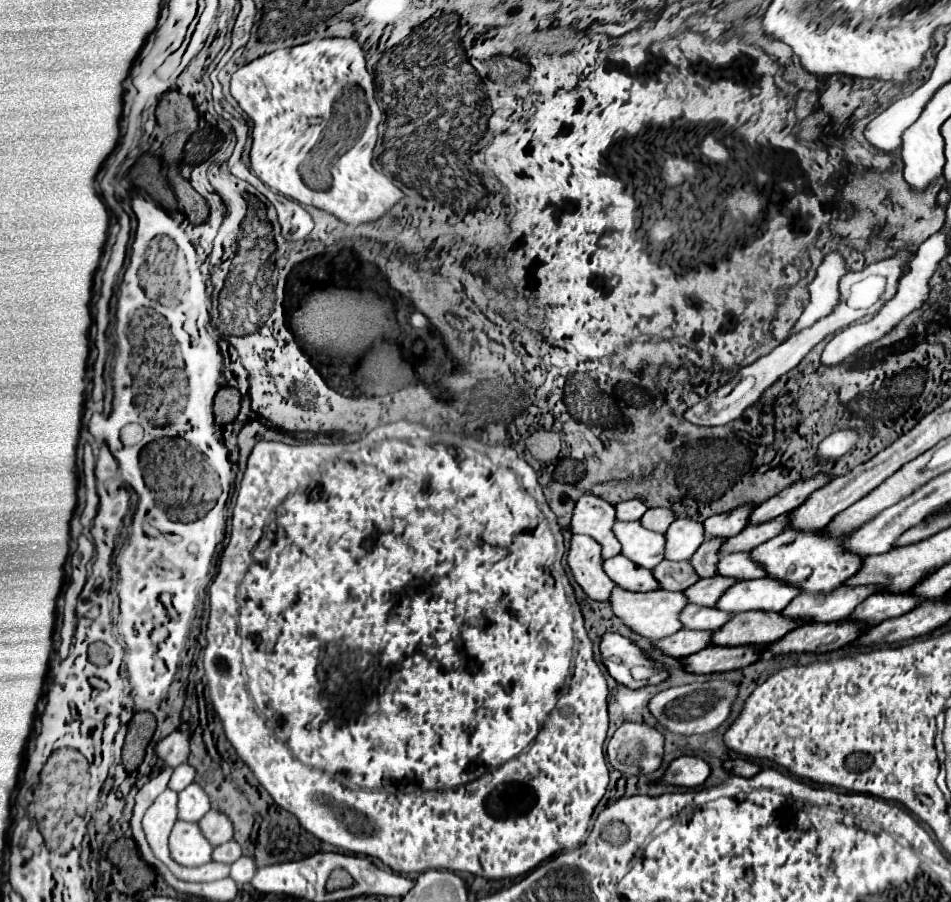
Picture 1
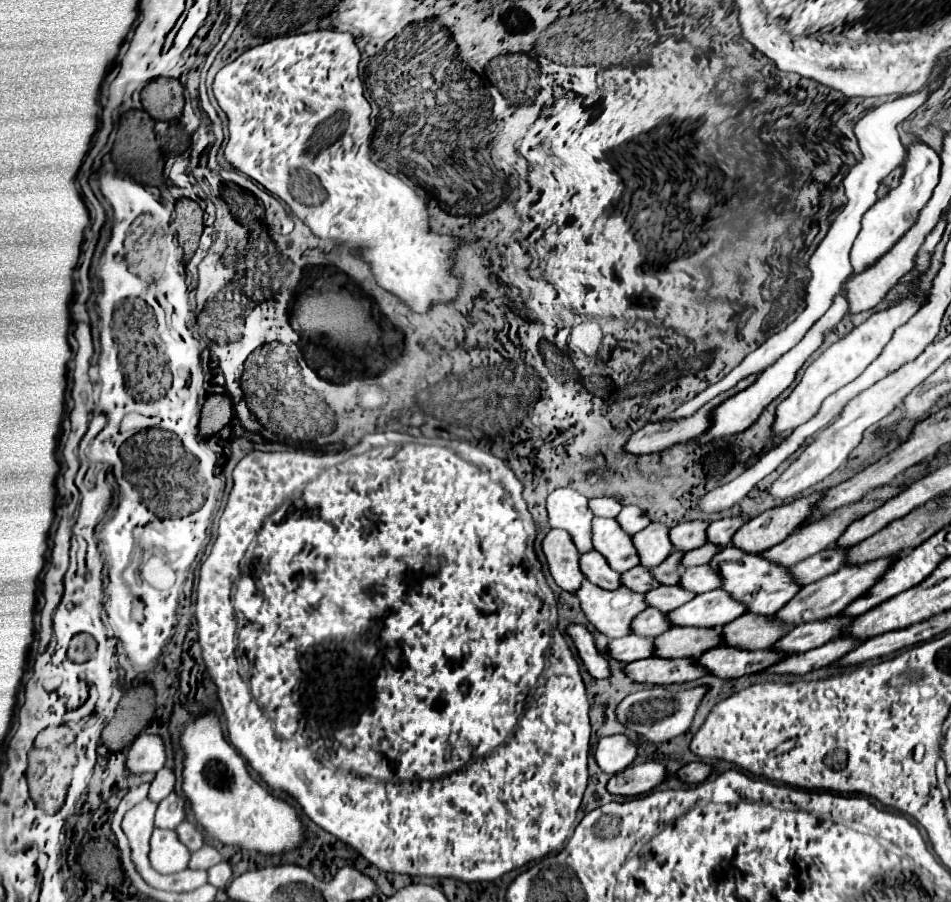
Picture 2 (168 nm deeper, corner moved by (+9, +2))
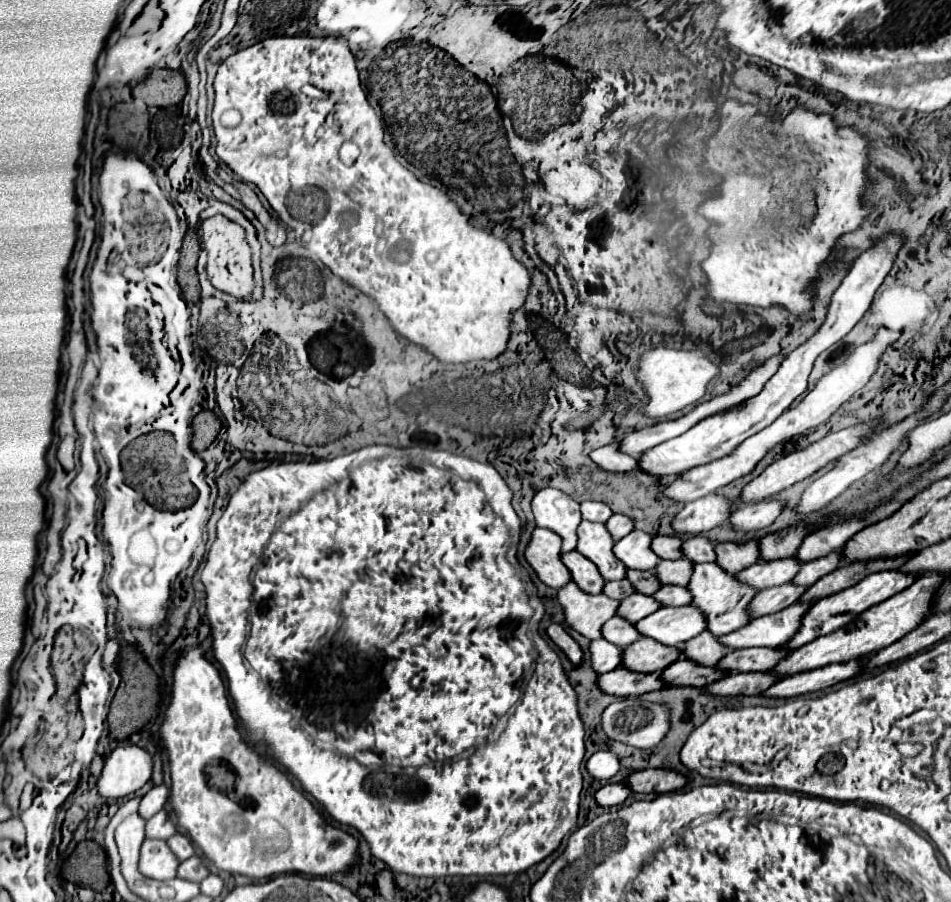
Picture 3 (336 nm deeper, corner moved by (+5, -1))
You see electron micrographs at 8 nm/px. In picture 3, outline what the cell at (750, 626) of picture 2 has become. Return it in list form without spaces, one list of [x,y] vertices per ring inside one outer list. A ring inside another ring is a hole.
[[[703,631],[699,637],[687,641],[685,649],[683,649],[683,655],[687,659],[693,659],[693,661],[699,661],[701,665],[717,665],[731,649],[725,647],[723,643],[719,643],[717,635],[709,633],[709,631]]]

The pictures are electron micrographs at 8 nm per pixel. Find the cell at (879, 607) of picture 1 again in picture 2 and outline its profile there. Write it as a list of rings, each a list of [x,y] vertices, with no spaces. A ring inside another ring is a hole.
[[[831,616],[825,620],[801,624],[797,628],[789,630],[787,634],[783,634],[783,638],[779,638],[779,642],[775,642],[771,646],[771,650],[791,650],[791,654],[801,654],[801,652],[813,650],[813,648],[823,646],[825,642],[831,642],[833,638],[837,638],[839,630],[845,628],[847,624],[851,624],[851,620],[853,618]]]

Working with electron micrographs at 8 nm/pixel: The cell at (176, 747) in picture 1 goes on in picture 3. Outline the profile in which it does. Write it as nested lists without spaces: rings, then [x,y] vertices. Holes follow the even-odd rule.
[[[119,745],[107,759],[99,779],[103,797],[125,797],[141,789],[153,775],[153,757],[137,745]]]

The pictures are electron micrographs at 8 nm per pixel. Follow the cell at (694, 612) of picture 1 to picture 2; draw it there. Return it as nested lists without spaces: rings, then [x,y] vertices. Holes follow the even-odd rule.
[[[647,608],[647,610],[639,612],[639,616],[635,616],[635,622],[631,622],[631,632],[637,636],[655,638],[671,628],[667,618],[663,618],[663,616],[665,614],[655,608]]]

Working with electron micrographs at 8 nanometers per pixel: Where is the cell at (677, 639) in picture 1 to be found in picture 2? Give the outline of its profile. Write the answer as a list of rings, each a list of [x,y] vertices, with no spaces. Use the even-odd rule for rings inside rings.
[[[635,634],[615,638],[607,644],[607,654],[623,664],[641,660],[641,658],[651,658],[653,650],[655,650],[655,646],[653,646],[651,638],[639,638]]]

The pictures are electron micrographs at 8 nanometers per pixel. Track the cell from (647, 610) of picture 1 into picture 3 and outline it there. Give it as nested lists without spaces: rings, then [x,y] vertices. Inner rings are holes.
[[[573,581],[559,589],[559,603],[565,607],[567,623],[589,639],[603,637],[603,625],[617,615],[619,601],[603,595],[591,595],[579,589]]]

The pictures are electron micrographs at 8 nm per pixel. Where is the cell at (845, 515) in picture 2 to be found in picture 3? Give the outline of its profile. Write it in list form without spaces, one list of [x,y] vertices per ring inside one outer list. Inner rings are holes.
[[[797,555],[785,559],[773,559],[773,561],[757,561],[749,569],[743,569],[737,577],[749,581],[749,585],[755,585],[755,589],[763,591],[771,585],[781,585],[791,581],[791,577],[797,575],[801,565],[803,561],[799,561]]]

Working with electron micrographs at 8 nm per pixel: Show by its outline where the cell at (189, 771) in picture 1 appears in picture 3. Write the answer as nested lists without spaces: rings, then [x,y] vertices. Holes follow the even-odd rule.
[[[155,785],[153,789],[149,789],[143,795],[141,805],[139,805],[139,815],[145,819],[153,817],[155,813],[159,813],[165,807],[167,799],[169,799],[169,789],[165,785]]]

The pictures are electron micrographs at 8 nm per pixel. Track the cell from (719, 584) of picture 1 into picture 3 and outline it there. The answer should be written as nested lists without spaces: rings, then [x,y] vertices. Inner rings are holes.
[[[637,593],[637,595],[631,595],[625,601],[621,601],[621,605],[619,605],[619,617],[625,617],[627,621],[637,623],[639,619],[643,619],[643,617],[659,611],[661,607],[663,605],[653,595]]]

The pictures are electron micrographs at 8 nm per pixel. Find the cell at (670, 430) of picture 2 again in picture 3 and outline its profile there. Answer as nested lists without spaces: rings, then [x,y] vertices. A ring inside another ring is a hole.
[[[619,441],[591,451],[589,457],[607,471],[633,471],[633,469],[637,469],[637,463],[639,463],[639,457],[633,457],[633,455],[627,455],[621,451]]]

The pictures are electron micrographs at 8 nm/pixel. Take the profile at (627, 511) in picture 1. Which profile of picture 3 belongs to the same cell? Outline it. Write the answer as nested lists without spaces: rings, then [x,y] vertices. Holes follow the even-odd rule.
[[[585,501],[585,503],[581,503],[581,513],[583,513],[583,519],[599,521],[599,523],[605,523],[613,515],[609,505],[599,503],[599,501]]]

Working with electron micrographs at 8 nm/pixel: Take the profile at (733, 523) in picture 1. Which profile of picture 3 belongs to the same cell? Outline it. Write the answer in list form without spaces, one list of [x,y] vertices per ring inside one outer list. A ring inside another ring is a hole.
[[[659,535],[653,539],[653,549],[661,559],[681,559],[683,539],[679,535]]]

